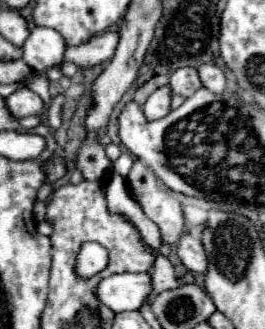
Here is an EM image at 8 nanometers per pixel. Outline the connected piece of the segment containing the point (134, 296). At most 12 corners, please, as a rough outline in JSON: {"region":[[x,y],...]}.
{"region":[[147,273],[111,275],[95,295],[115,313],[149,297]]}

